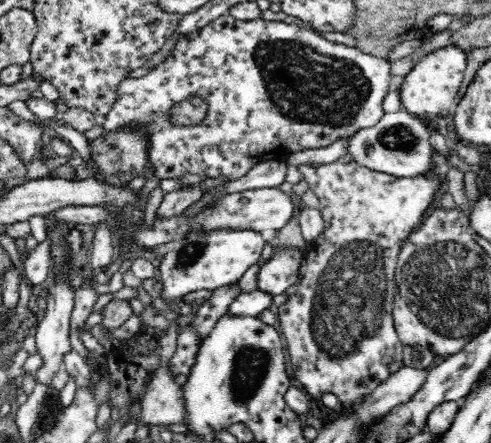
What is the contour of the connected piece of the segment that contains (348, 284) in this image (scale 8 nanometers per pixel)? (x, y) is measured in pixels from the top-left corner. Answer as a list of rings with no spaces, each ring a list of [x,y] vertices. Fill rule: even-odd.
[[[432,148],[432,156],[430,157],[432,157],[432,168],[430,168],[430,172],[418,174],[418,176],[410,176],[408,178],[398,178],[386,173],[370,170],[356,163],[348,153],[338,158],[336,162],[318,166],[308,166],[302,170],[303,178],[309,184],[309,189],[316,194],[319,200],[318,210],[322,213],[322,219],[324,219],[326,228],[324,228],[324,231],[316,240],[307,244],[303,252],[307,267],[306,274],[304,274],[296,293],[288,297],[278,306],[276,314],[280,323],[280,332],[282,332],[286,339],[286,346],[290,353],[290,362],[293,370],[292,375],[294,375],[296,381],[302,384],[302,388],[306,390],[306,394],[308,394],[310,400],[312,399],[314,402],[320,402],[322,396],[330,392],[330,394],[337,396],[341,406],[348,408],[348,406],[352,406],[352,402],[364,400],[366,394],[374,392],[377,386],[380,386],[391,374],[398,372],[398,370],[404,366],[403,358],[405,346],[399,340],[395,332],[392,314],[393,305],[398,301],[398,299],[394,299],[394,296],[398,296],[396,286],[394,286],[397,261],[406,240],[408,240],[408,236],[419,227],[421,218],[435,201],[435,194],[438,194],[438,191],[442,189],[444,182],[446,182],[446,174],[450,166],[448,154],[445,155]]]

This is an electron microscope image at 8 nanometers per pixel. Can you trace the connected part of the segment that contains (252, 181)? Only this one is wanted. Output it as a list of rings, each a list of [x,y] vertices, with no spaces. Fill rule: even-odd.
[[[261,163],[252,167],[243,177],[228,181],[225,194],[254,190],[254,188],[276,188],[285,182],[287,167],[284,164]]]

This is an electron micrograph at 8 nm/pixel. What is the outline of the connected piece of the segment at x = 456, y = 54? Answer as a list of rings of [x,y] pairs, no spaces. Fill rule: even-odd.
[[[453,44],[433,50],[430,54],[423,56],[404,77],[399,88],[402,108],[412,114],[430,118],[448,116],[452,113],[458,102],[458,88],[464,80],[467,59],[468,52]]]

